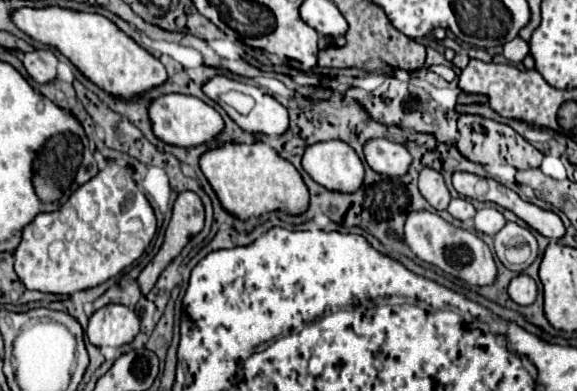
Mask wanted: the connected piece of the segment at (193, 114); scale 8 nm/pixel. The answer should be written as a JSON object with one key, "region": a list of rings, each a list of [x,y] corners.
{"region":[[[167,93],[167,95],[155,97],[149,105],[149,119],[151,119],[153,133],[161,141],[169,145],[179,145],[179,147],[201,145],[213,139],[223,129],[223,119],[211,105],[207,105],[197,97],[181,97],[181,93]]]}

